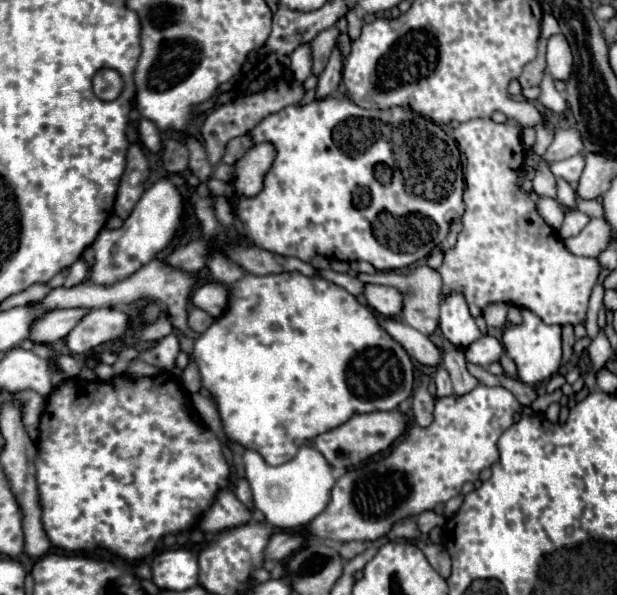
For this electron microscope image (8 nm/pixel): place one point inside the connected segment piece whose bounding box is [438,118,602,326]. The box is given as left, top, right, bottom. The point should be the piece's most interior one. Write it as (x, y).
(505, 253)

